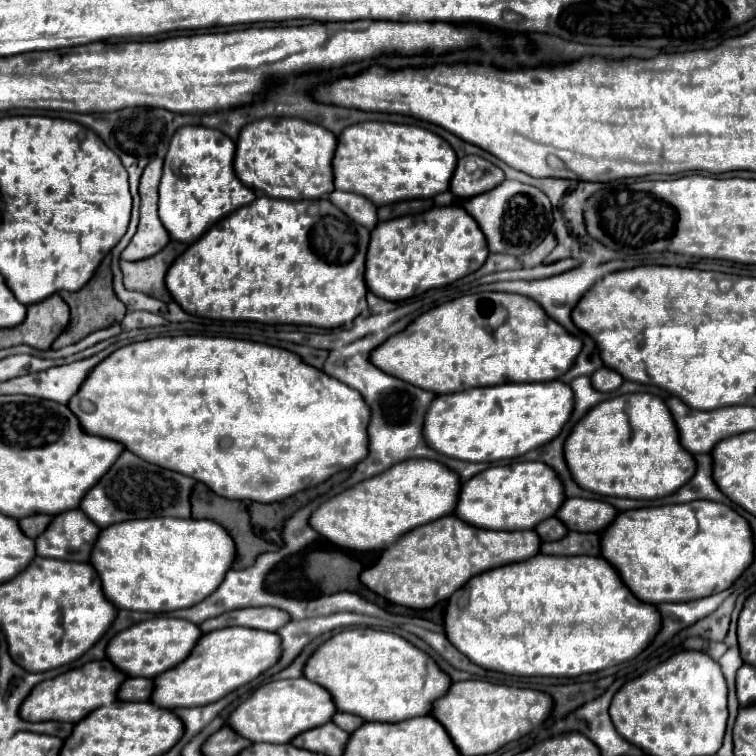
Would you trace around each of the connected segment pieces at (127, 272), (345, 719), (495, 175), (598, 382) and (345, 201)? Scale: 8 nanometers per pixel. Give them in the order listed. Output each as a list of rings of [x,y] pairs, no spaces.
[[[170,241],[156,257],[148,257],[144,261],[120,261],[124,273],[124,285],[132,291],[148,293],[160,301],[172,301],[172,295],[166,289],[164,275],[172,261],[186,249],[186,245],[178,241]]]
[[[336,713],[332,717],[332,723],[336,723],[340,729],[346,729],[348,733],[352,733],[354,729],[358,729],[364,723],[364,719],[356,717],[356,715],[350,715],[350,713]]]
[[[466,155],[458,159],[456,171],[450,181],[450,191],[456,197],[474,197],[486,193],[504,181],[504,171],[478,155]]]
[[[602,367],[602,369],[598,369],[592,375],[592,387],[596,391],[600,391],[600,393],[612,393],[612,391],[616,391],[622,385],[622,381],[624,379],[620,377],[620,373],[616,373],[616,371],[608,369],[608,367]]]
[[[332,191],[330,193],[330,201],[342,209],[344,213],[348,213],[348,217],[352,217],[356,223],[364,225],[366,229],[374,229],[378,223],[376,217],[376,205],[372,201],[368,201],[362,195],[356,193],[344,193],[344,191]]]

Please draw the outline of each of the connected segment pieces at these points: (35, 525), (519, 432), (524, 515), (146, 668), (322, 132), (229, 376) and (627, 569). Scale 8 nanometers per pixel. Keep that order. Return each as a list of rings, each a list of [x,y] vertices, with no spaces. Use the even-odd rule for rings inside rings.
[[[32,515],[32,517],[24,517],[18,521],[22,533],[32,539],[36,539],[48,527],[48,523],[50,523],[50,517],[44,517],[44,515]]]
[[[562,381],[504,383],[494,387],[474,387],[450,395],[436,395],[424,415],[422,435],[426,445],[438,451],[440,455],[460,459],[460,461],[472,461],[472,463],[494,463],[500,459],[520,457],[526,451],[542,447],[544,443],[552,441],[570,419],[572,405],[574,405],[574,393]]]
[[[510,463],[490,467],[470,481],[462,483],[454,515],[480,529],[520,531],[534,529],[540,521],[552,517],[564,501],[564,489],[552,467],[544,463]]]
[[[154,617],[118,631],[106,645],[106,657],[128,677],[156,677],[184,661],[202,633],[196,625],[176,617]]]
[[[266,117],[242,127],[236,141],[234,171],[252,191],[276,199],[320,199],[334,189],[332,157],[336,137],[326,127],[296,117]]]
[[[182,335],[182,337],[154,337],[140,343],[130,343],[126,347],[116,349],[104,361],[100,361],[84,379],[80,389],[68,401],[72,413],[76,413],[80,427],[84,433],[92,433],[98,437],[108,437],[120,441],[128,451],[138,455],[140,459],[184,473],[196,481],[202,481],[208,489],[212,489],[220,497],[228,499],[250,499],[258,503],[272,503],[282,501],[302,489],[314,487],[328,477],[332,477],[338,469],[354,467],[356,461],[364,459],[368,453],[368,433],[364,433],[364,425],[368,425],[368,407],[364,399],[356,393],[356,389],[328,377],[324,371],[306,365],[296,353],[290,353],[280,347],[254,343],[254,341],[240,341],[230,337],[204,337],[204,335]]]
[[[690,501],[682,505],[642,507],[622,511],[616,521],[600,533],[600,555],[618,571],[622,583],[634,593],[636,599],[650,605],[660,605],[666,601],[680,603],[708,597],[730,587],[752,563],[752,535],[748,521],[722,503]]]

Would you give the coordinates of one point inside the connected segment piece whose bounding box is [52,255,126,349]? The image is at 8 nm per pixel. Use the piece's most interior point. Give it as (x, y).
(95, 306)

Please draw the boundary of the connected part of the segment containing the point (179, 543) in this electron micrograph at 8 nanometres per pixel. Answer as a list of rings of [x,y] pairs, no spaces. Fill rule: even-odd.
[[[132,519],[98,533],[90,563],[96,569],[104,597],[116,609],[166,613],[202,601],[220,585],[234,561],[234,541],[214,521],[196,519]]]

